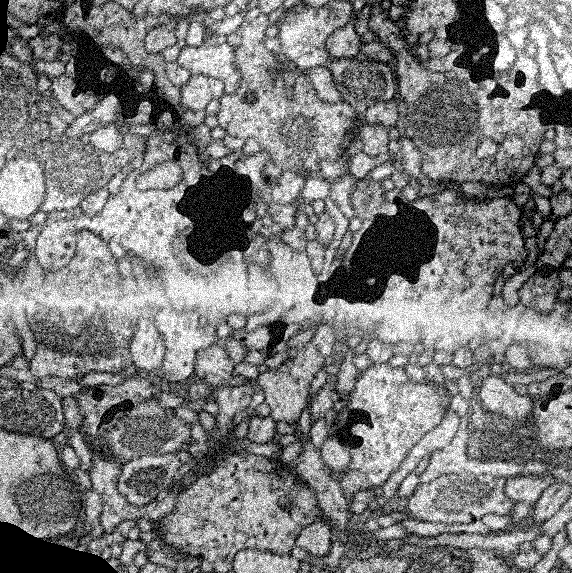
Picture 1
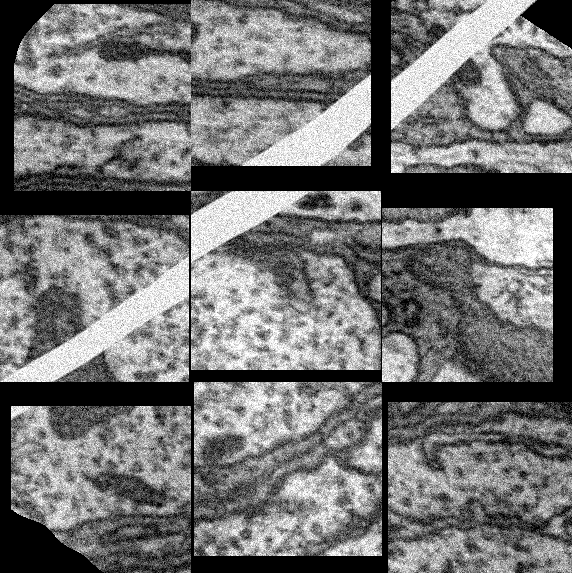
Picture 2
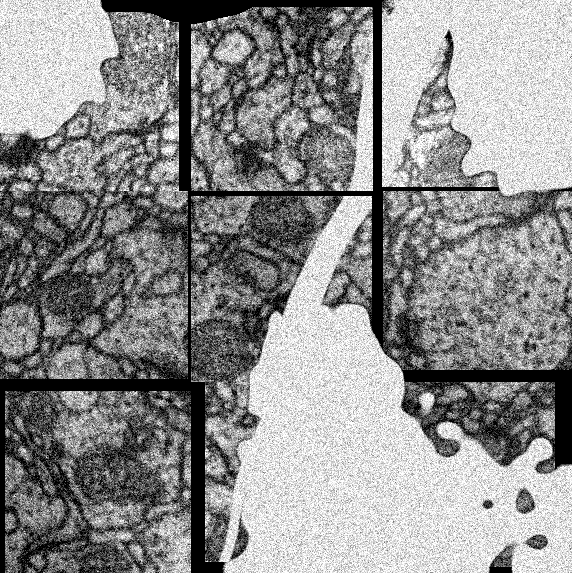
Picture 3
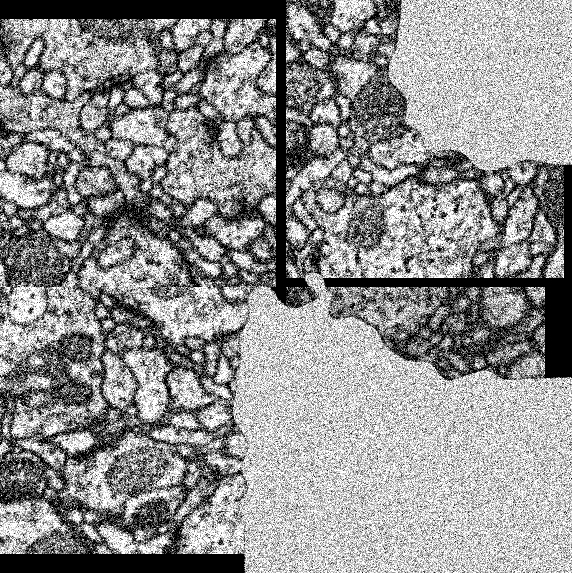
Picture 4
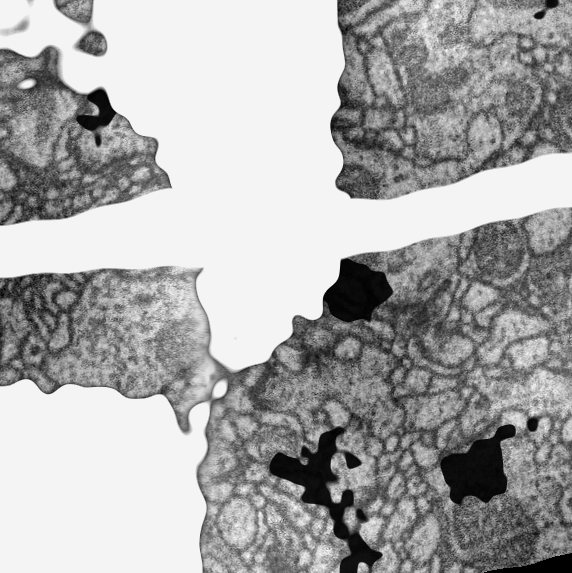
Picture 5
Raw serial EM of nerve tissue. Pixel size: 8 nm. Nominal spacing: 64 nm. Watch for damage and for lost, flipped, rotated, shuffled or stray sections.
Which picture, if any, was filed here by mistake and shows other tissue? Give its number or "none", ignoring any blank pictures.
2

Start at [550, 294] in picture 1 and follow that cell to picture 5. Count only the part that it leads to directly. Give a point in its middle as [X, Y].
[33, 348]

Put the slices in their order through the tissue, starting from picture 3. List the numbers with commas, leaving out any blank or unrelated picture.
3, 1, 4, 5

